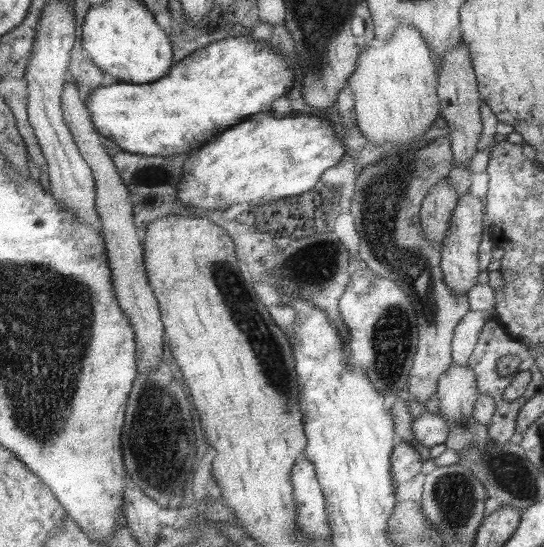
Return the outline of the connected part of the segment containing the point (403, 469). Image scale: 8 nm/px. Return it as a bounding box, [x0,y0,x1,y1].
[391,441,423,487]

